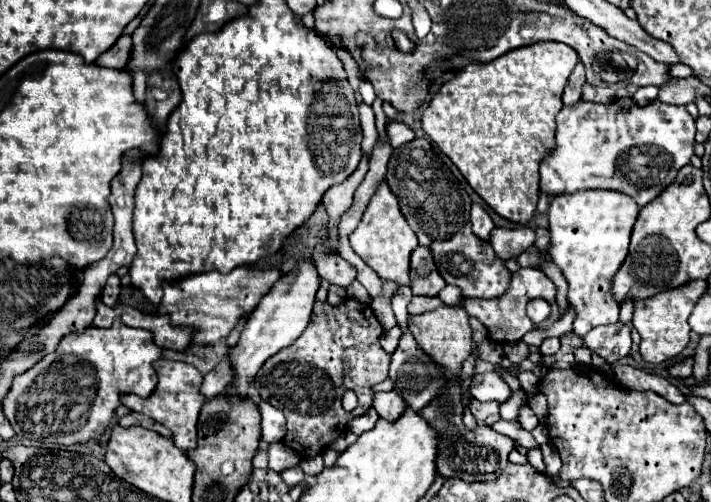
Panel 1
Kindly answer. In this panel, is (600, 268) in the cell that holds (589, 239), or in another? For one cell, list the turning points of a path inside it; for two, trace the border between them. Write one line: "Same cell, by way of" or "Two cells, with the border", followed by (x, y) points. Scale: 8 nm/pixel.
Same cell, by way of (593, 253), (599, 261)

